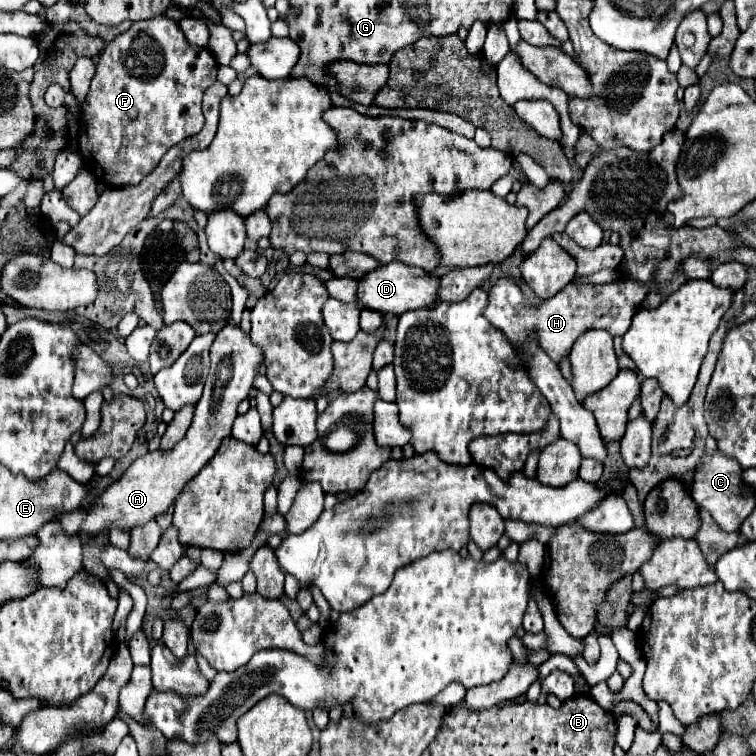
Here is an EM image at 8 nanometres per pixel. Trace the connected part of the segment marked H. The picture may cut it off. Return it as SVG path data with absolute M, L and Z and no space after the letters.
M500 278L488 288L488 306L486 306L486 318L492 326L496 326L512 348L516 350L518 358L522 358L522 364L528 368L526 356L526 340L534 336L540 344L540 348L550 354L550 358L560 364L564 356L570 354L572 344L576 338L590 330L590 328L606 328L612 332L612 336L624 336L626 330L632 324L634 314L638 308L642 308L644 298L648 296L648 286L644 282L636 282L634 278L618 278L612 284L568 284L560 294L556 294L550 300L542 300L540 304L532 304L524 298L520 286L510 278Z

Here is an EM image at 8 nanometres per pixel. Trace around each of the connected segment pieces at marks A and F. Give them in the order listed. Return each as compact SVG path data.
M226 324L216 334L216 340L210 348L210 360L212 364L204 384L204 392L186 436L172 450L154 450L134 460L134 464L88 508L76 510L76 514L62 514L58 522L68 536L86 534L96 538L104 532L110 532L112 528L130 532L136 526L144 526L146 522L164 514L178 498L178 494L182 494L184 486L202 470L206 462L210 462L210 458L220 448L220 442L230 436L232 422L238 416L236 408L244 398L248 398L248 392L252 390L252 382L256 378L256 368L264 362L264 358L262 350L258 346L252 346L250 336L246 336L238 326Z
M156 16L152 20L132 22L128 32L106 44L98 58L90 92L82 102L78 152L84 168L108 188L140 184L140 180L158 166L172 146L202 130L202 94L216 82L216 72L218 64L214 56L206 48L192 48L174 20Z

